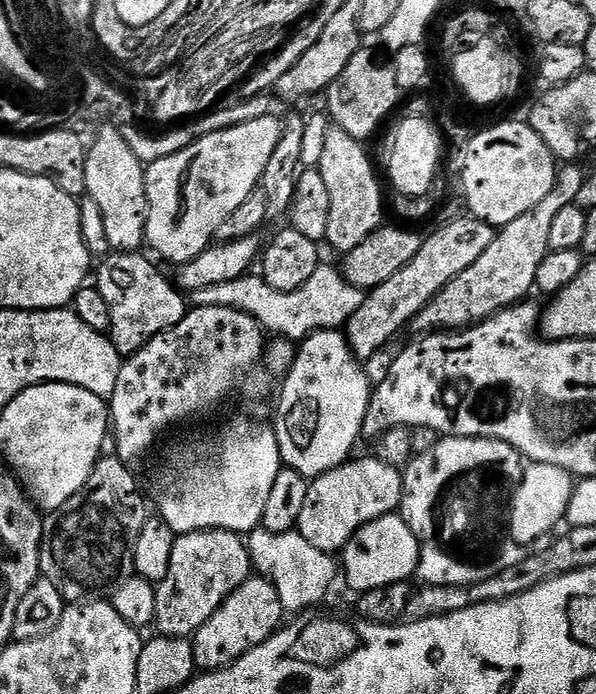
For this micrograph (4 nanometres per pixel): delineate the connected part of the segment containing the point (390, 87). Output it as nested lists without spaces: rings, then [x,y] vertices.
[[[361,50],[350,58],[346,70],[334,78],[326,93],[328,99],[327,115],[331,123],[342,129],[350,138],[368,142],[368,139],[380,128],[380,123],[396,108],[396,103],[402,99],[398,86],[398,78],[387,63],[379,64],[376,56],[367,50]]]

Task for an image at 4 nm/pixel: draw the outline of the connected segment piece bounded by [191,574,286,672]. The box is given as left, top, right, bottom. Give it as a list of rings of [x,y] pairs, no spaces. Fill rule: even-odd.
[[[259,574],[249,576],[191,637],[197,669],[218,672],[228,668],[250,650],[262,646],[285,623],[284,619],[286,613],[272,582]]]

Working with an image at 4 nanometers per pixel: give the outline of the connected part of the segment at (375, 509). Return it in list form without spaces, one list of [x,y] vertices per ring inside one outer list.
[[[368,454],[365,460],[349,459],[334,470],[323,472],[309,483],[306,502],[296,528],[310,545],[329,554],[339,553],[350,538],[370,522],[393,515],[402,498],[401,469],[377,460]]]

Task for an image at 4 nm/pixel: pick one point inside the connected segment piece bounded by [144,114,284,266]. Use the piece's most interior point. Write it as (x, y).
(190, 194)

